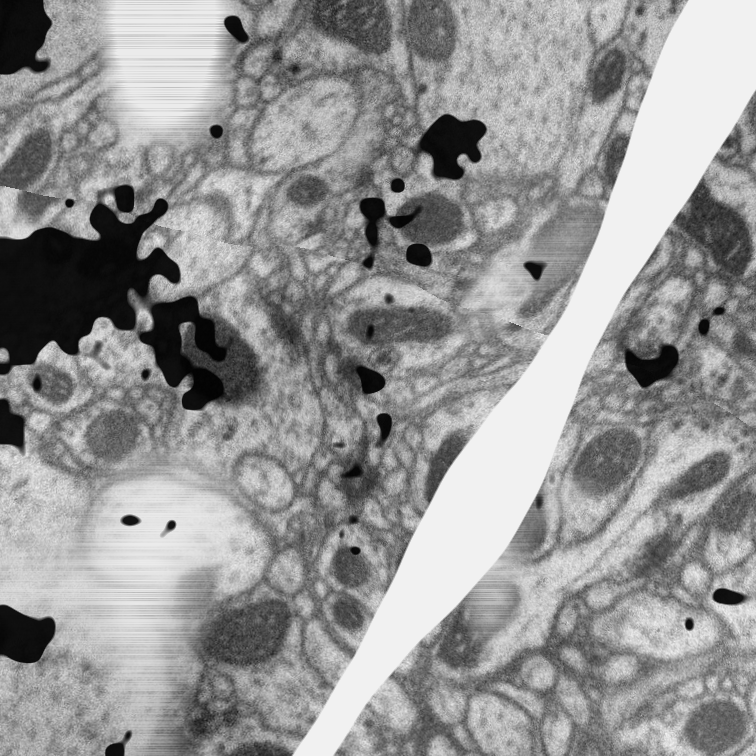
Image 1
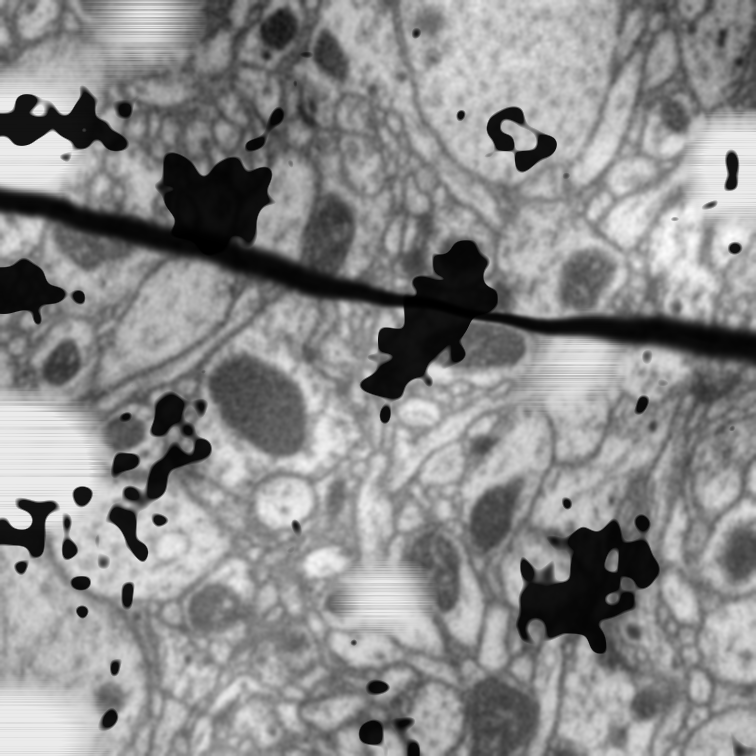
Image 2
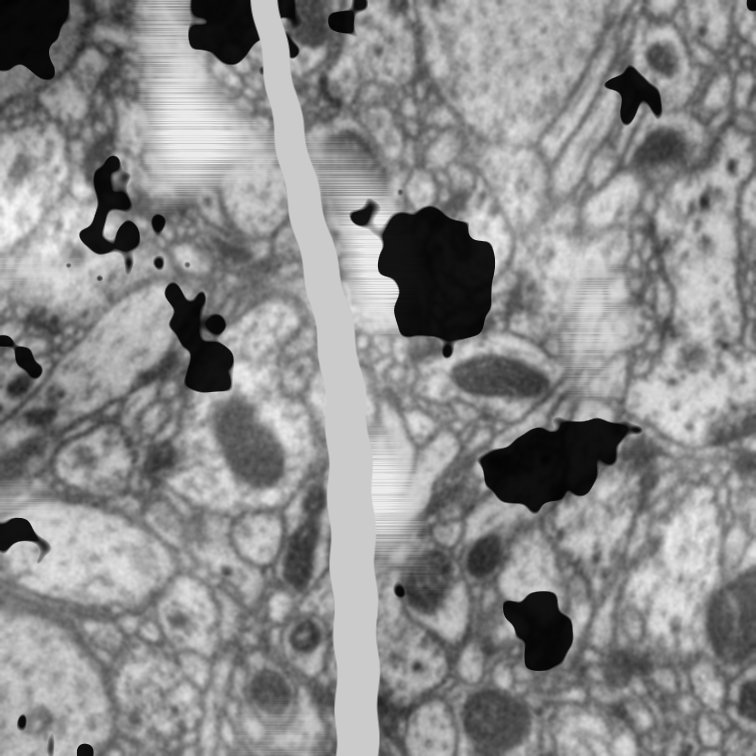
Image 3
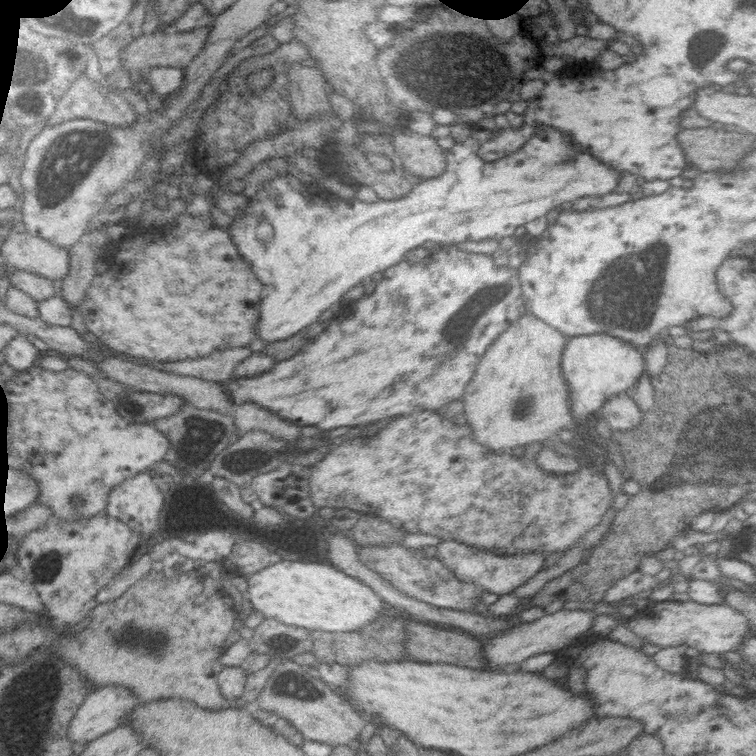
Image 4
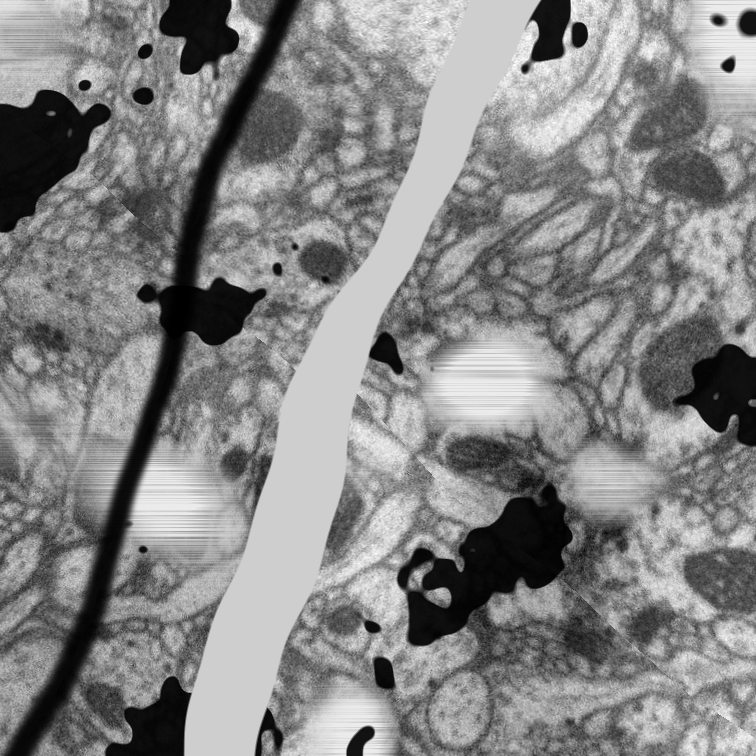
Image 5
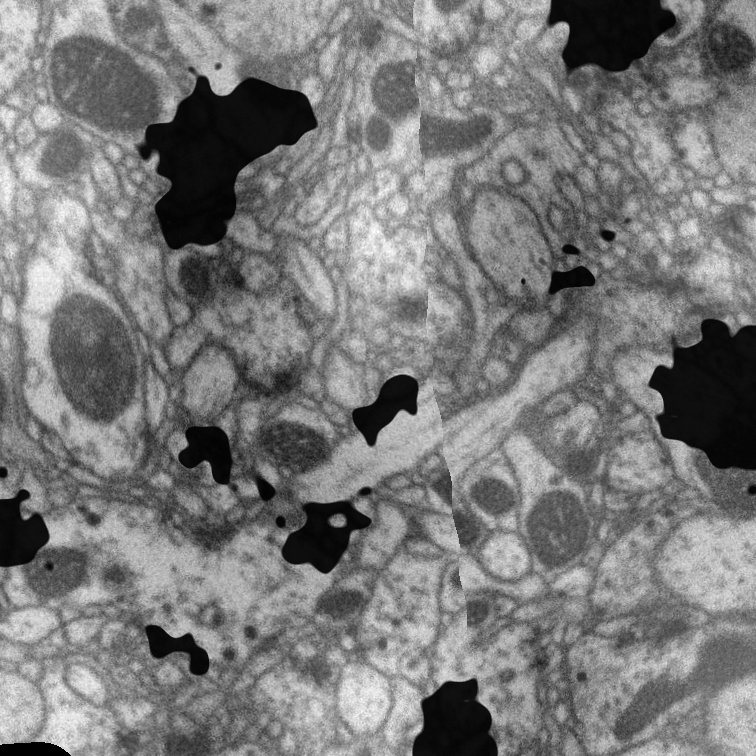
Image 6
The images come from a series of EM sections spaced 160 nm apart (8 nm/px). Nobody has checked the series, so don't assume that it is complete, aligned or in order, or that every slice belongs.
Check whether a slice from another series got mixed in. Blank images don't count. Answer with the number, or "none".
4

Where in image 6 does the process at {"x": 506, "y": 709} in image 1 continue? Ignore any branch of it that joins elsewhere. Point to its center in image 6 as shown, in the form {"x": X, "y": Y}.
{"x": 364, "y": 699}

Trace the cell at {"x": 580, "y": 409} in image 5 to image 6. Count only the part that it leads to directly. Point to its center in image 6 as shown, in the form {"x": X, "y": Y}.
{"x": 209, "y": 384}

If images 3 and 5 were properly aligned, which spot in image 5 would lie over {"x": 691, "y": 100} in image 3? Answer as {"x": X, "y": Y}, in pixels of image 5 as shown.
{"x": 699, "y": 136}

